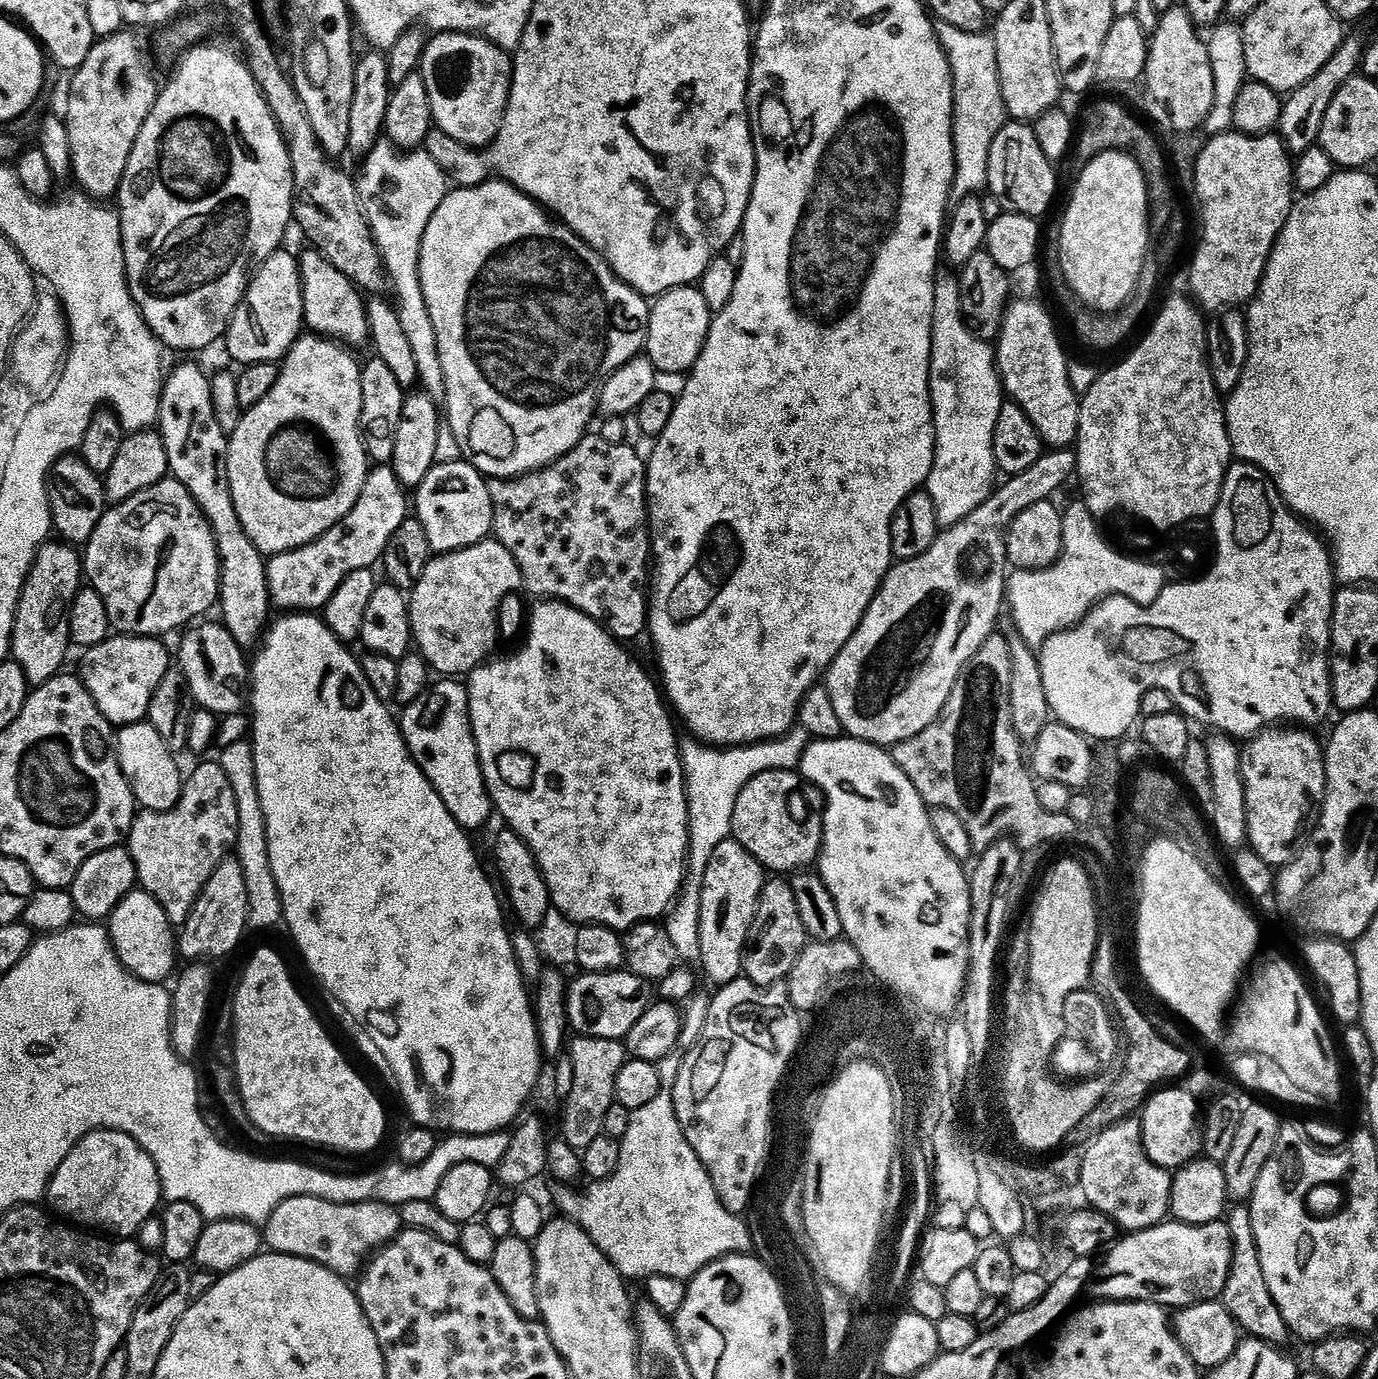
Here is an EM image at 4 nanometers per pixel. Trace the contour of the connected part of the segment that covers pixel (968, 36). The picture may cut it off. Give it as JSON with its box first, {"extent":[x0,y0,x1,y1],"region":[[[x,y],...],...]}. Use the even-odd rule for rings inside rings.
{"extent":[934,23,1009,202],"region":[[[937,23],[934,29],[952,71],[952,142],[955,172],[951,199],[959,202],[987,189],[990,146],[994,146],[994,138],[998,138],[998,130],[1004,128],[1009,114],[1002,98],[996,44],[991,35],[954,30],[954,26],[941,23]]]}

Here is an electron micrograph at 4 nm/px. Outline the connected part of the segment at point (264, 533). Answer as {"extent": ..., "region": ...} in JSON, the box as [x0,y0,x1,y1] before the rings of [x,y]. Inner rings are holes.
{"extent":[226,334,370,558],"region":[[[315,334],[301,335],[296,345],[289,350],[280,364],[278,382],[274,382],[274,390],[270,390],[270,394],[266,394],[266,398],[262,398],[262,402],[258,402],[258,406],[247,409],[241,415],[236,429],[230,434],[230,447],[226,463],[230,494],[234,498],[234,510],[238,510],[238,522],[242,522],[242,530],[246,530],[250,542],[254,542],[254,546],[265,557],[271,558],[283,552],[298,550],[302,546],[314,542],[322,534],[329,532],[339,520],[346,518],[346,514],[350,514],[350,510],[354,510],[354,502],[358,502],[358,498],[362,494],[362,486],[370,471],[370,461],[368,451],[364,449],[364,438],[360,434],[360,415],[362,414],[362,378],[360,374],[362,364],[351,355],[355,356],[345,345],[335,340]]]}

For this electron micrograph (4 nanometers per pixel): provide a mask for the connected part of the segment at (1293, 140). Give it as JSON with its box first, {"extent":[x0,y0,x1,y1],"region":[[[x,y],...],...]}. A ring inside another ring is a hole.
{"extent":[1278,38,1362,157],"region":[[[1351,38],[1345,39],[1330,60],[1318,70],[1318,74],[1310,78],[1310,82],[1306,82],[1302,87],[1294,89],[1283,97],[1278,135],[1293,157],[1302,155],[1311,144],[1317,143],[1322,118],[1330,102],[1335,98],[1339,88],[1357,75],[1361,59],[1362,47],[1360,48],[1359,42]]]}

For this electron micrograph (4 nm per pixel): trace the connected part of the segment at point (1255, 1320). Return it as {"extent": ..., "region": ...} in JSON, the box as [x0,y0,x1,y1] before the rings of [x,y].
{"extent":[1221,1204,1290,1346],"region":[[[1238,1204],[1229,1209],[1226,1223],[1231,1234],[1232,1252],[1230,1274],[1227,1275],[1221,1302],[1232,1315],[1239,1329],[1251,1339],[1266,1341],[1273,1346],[1289,1340],[1290,1333],[1285,1326],[1281,1311],[1266,1286],[1265,1274],[1262,1272],[1261,1258],[1258,1256],[1257,1244],[1254,1242],[1253,1222],[1249,1207]]]}

